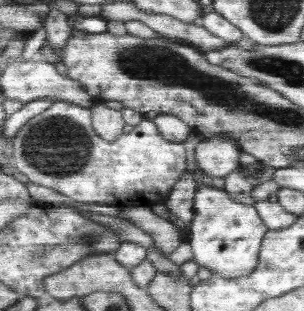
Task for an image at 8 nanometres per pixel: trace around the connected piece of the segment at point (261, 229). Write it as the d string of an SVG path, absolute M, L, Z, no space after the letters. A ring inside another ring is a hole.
M200 183L194 195L194 218L191 223L190 235L187 241L193 250L193 260L201 267L209 268L213 274L224 278L237 278L249 275L256 269L262 239L269 229L259 218L255 207L251 204L237 202L225 189L207 186Z

